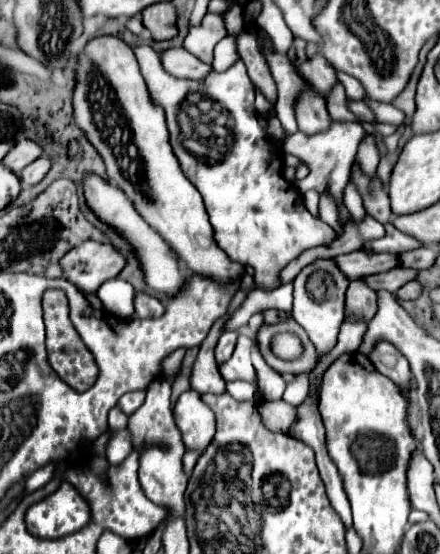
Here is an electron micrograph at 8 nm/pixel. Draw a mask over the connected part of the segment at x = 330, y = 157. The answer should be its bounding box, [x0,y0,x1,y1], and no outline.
[268,117,364,225]

